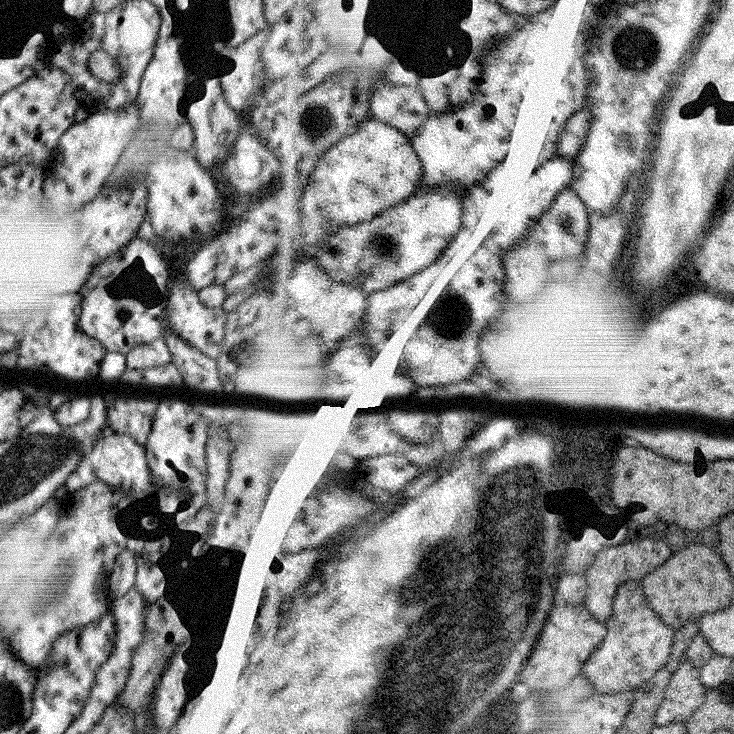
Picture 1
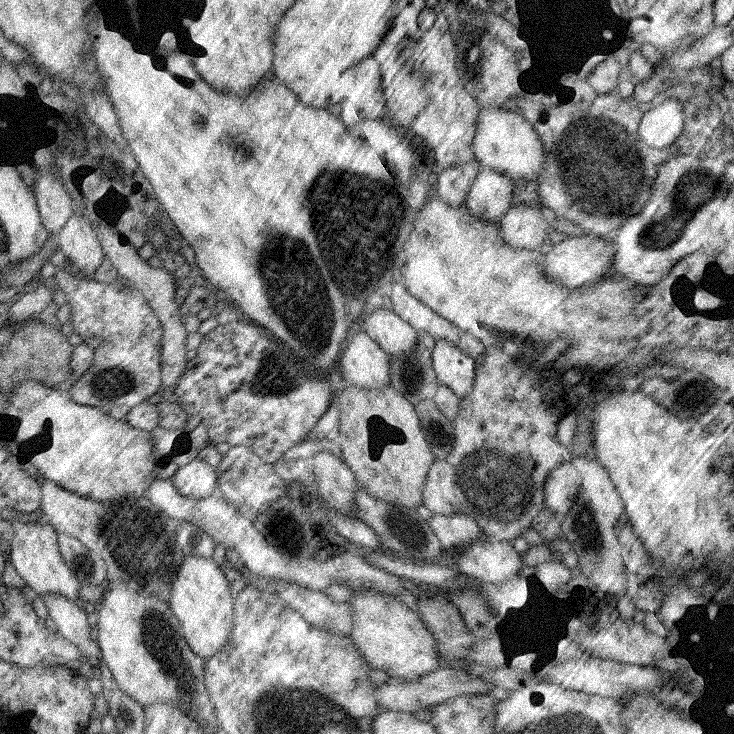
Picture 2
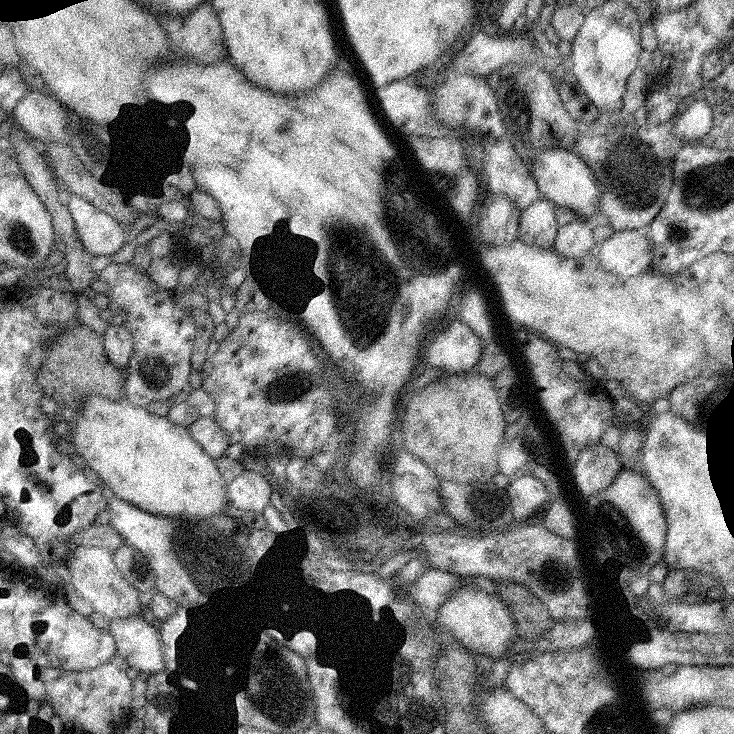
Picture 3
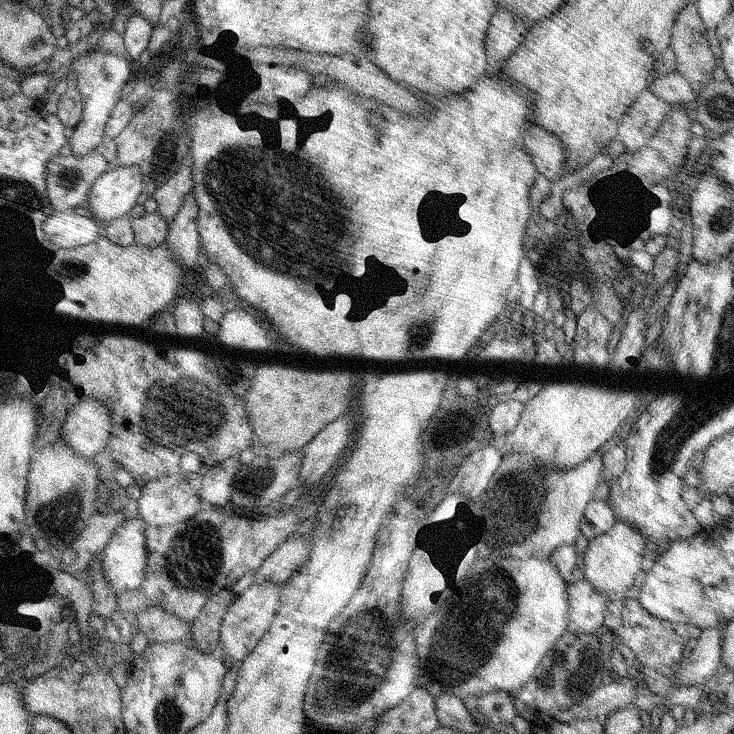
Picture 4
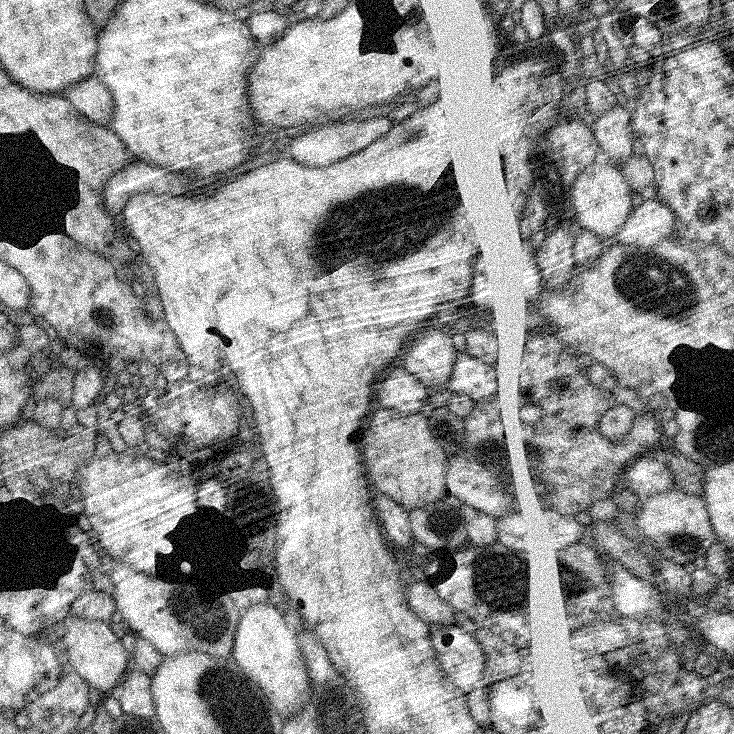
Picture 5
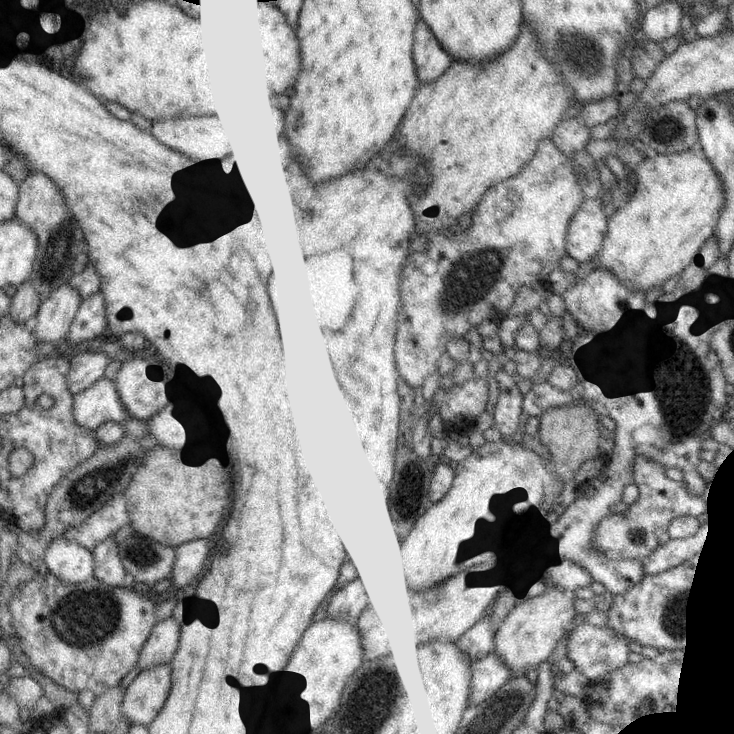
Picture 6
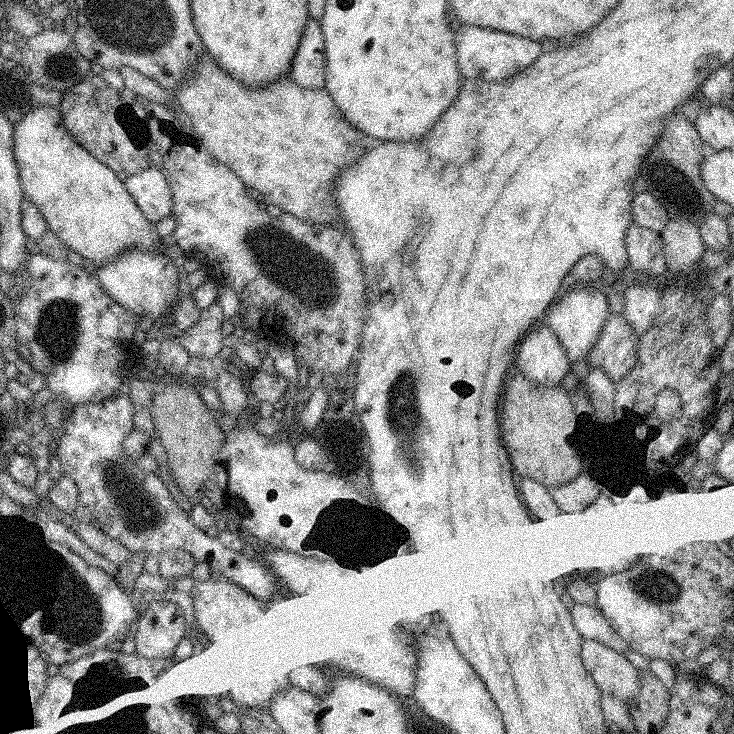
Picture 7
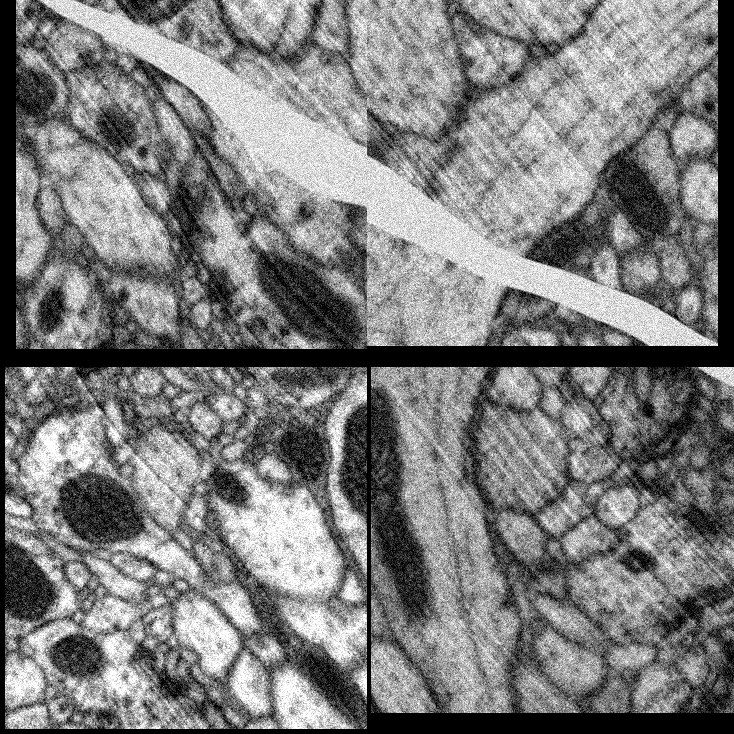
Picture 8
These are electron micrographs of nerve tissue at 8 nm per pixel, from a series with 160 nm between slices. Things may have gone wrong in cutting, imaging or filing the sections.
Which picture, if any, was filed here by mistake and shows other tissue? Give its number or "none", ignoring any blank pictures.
1

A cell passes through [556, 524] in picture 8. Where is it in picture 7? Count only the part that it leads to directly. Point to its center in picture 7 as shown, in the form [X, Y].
[570, 499]

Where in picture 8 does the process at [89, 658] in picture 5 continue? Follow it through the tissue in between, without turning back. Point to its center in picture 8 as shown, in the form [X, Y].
[198, 625]

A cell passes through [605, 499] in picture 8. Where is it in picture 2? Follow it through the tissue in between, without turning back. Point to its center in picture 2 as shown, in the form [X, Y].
[492, 564]

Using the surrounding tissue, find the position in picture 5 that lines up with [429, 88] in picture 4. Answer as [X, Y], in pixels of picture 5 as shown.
[171, 149]

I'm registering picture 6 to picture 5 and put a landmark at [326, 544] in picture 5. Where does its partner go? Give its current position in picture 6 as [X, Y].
[286, 559]

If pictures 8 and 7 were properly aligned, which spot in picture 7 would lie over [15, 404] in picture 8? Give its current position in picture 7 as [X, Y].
[40, 387]

